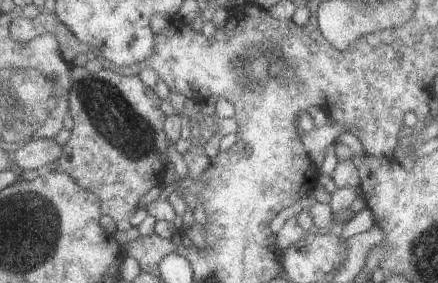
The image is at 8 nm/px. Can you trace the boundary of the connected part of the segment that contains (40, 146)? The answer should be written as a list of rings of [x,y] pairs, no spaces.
[[[53,138],[28,140],[11,154],[13,165],[20,171],[48,169],[50,164],[57,162],[62,154],[62,146]]]

